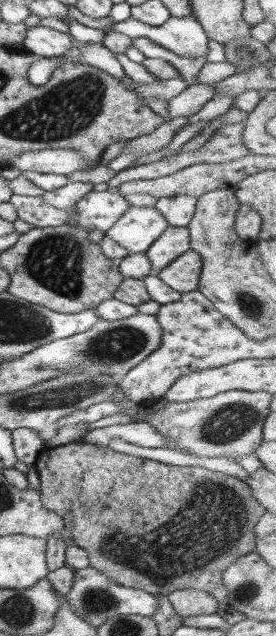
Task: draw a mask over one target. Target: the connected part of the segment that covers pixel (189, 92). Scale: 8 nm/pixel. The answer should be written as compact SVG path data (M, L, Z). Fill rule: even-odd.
M199 84L186 87L180 95L168 100L168 117L188 117L198 113L216 91L208 84Z

